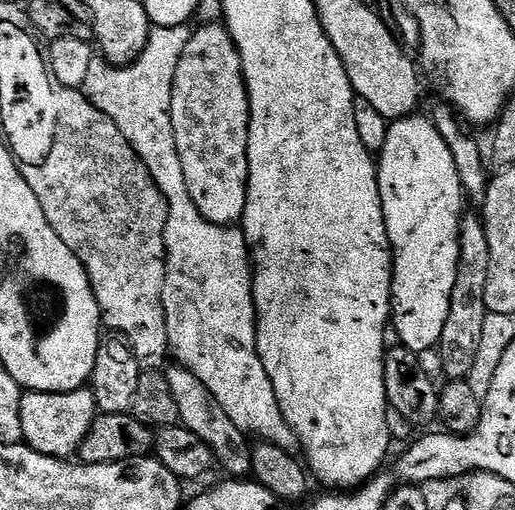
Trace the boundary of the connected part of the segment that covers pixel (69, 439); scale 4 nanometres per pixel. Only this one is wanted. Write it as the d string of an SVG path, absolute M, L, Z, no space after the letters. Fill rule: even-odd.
M89 387L67 393L23 392L20 403L22 441L40 455L59 459L73 458L98 414L98 404Z

